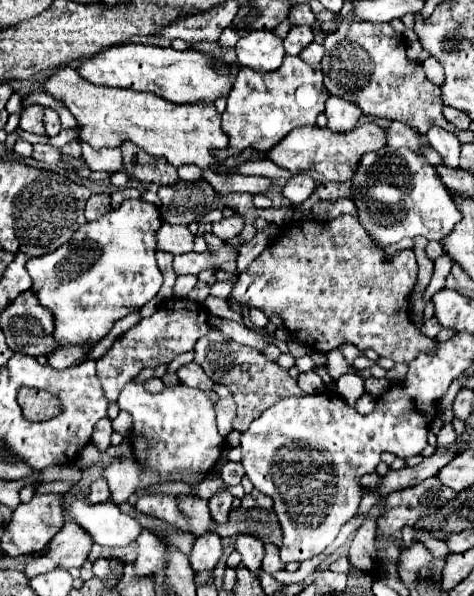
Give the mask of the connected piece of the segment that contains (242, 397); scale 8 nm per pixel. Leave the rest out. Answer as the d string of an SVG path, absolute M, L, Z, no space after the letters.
M211 329L205 337L201 337L195 345L195 363L203 367L207 377L217 383L229 387L229 391L235 397L237 403L237 417L233 419L233 429L245 433L249 423L257 419L265 409L275 405L283 397L295 397L295 395L305 395L297 381L275 361L269 361L263 353L257 349L239 345L231 339L225 339L219 331Z

